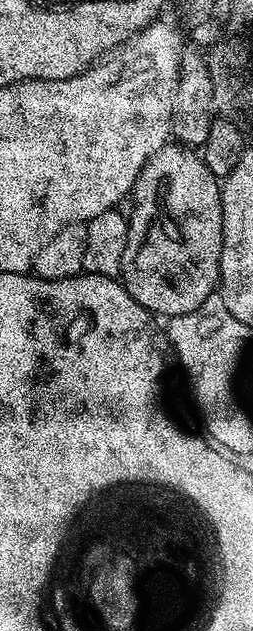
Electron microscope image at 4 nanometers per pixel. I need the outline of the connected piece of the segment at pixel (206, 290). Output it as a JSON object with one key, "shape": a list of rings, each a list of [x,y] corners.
{"shape":[[[169,144],[161,147],[156,154],[148,159],[148,163],[141,168],[130,195],[132,214],[130,213],[130,217],[128,218],[128,239],[126,240],[126,252],[122,256],[120,278],[129,296],[139,306],[145,306],[149,314],[153,316],[164,314],[163,317],[165,319],[182,316],[186,312],[194,312],[204,301],[217,293],[220,281],[220,257],[222,256],[222,204],[220,203],[220,187],[221,183],[210,172],[210,168],[206,168],[203,157],[195,149],[179,144]]]}

